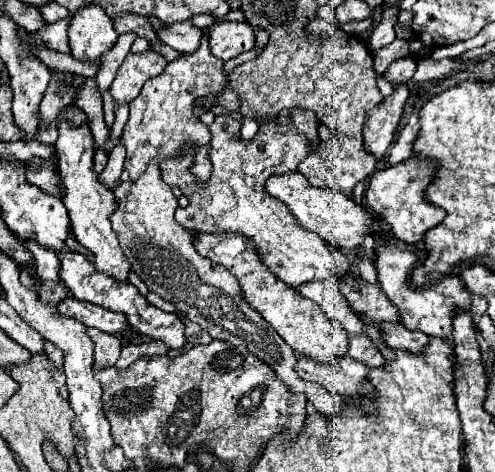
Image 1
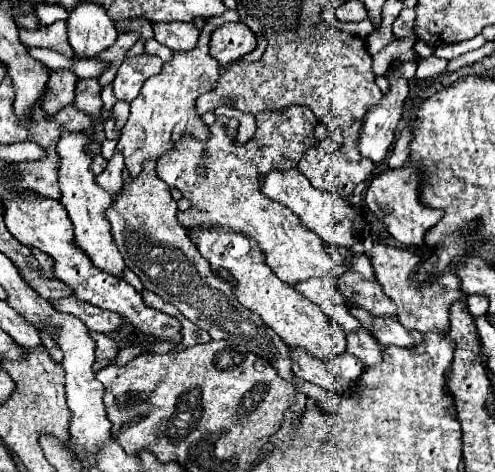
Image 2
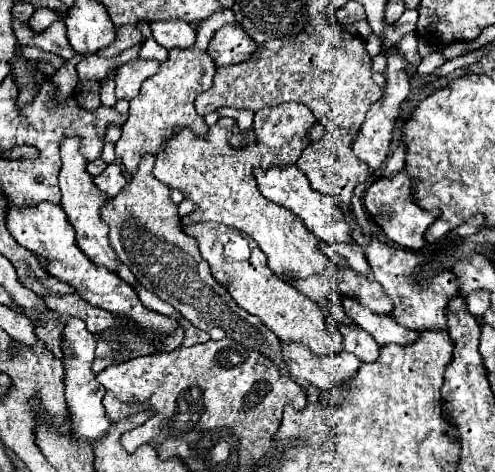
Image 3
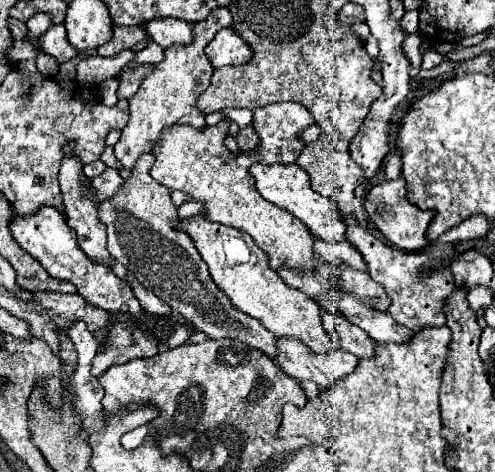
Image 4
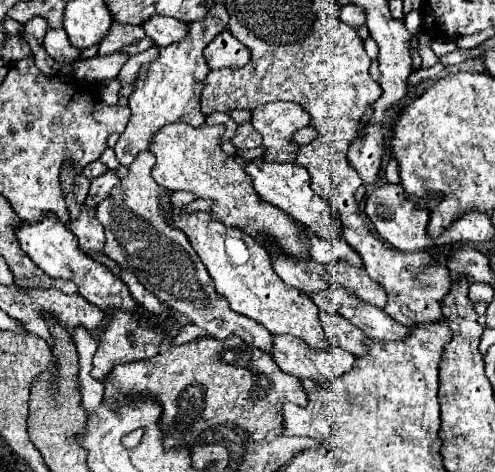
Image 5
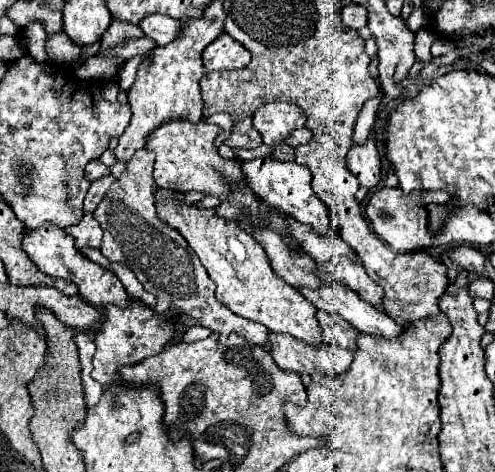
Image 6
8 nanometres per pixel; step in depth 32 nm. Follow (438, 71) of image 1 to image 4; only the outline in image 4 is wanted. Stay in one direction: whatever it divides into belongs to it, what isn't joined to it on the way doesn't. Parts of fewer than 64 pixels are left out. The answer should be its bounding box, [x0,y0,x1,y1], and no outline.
[422,50,442,70]

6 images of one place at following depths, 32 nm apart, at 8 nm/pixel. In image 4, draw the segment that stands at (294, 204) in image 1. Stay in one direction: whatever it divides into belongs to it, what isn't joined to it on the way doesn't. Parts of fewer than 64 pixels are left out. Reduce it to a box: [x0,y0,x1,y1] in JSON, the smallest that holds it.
[248,164,346,242]

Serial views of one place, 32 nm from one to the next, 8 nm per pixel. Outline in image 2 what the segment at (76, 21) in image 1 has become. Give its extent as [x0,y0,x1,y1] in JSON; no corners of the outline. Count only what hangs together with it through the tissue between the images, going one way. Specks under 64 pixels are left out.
[68,4,118,58]

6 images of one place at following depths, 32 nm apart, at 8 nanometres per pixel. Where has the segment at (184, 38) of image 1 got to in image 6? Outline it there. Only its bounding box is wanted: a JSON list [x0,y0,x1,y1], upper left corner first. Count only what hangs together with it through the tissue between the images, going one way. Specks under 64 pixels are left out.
[138,14,180,46]

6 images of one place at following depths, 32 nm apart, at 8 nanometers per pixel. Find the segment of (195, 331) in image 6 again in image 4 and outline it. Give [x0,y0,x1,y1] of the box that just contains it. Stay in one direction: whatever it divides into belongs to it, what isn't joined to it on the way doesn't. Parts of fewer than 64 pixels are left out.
[167,325,197,348]

